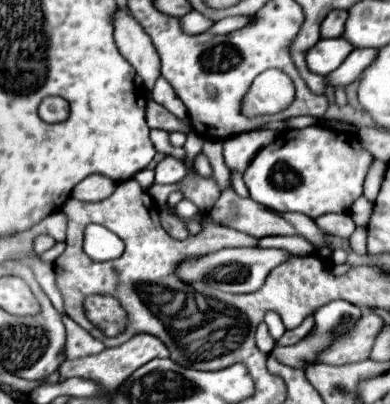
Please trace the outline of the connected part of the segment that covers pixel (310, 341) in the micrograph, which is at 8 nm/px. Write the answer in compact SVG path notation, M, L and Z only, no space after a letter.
M334 300L321 306L313 317L314 328L300 342L292 346L276 346L274 356L278 362L288 364L290 368L306 368L312 362L318 362L318 356L326 348L330 348L340 336L354 328L354 324L362 318L362 312L350 302Z

